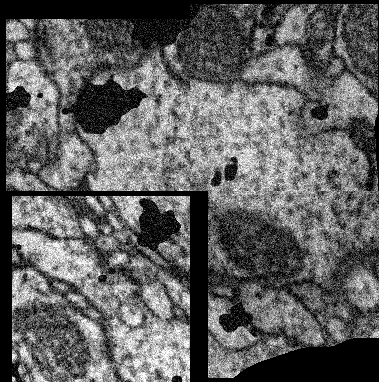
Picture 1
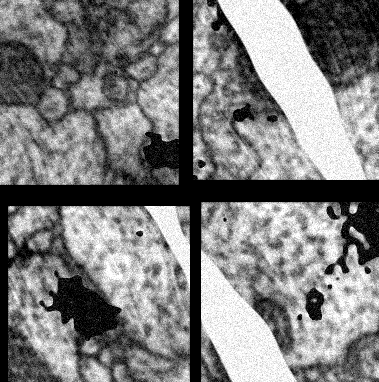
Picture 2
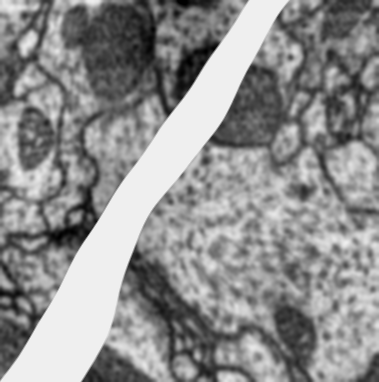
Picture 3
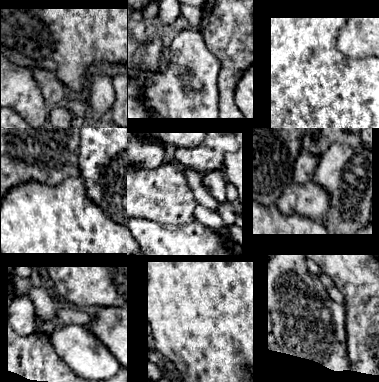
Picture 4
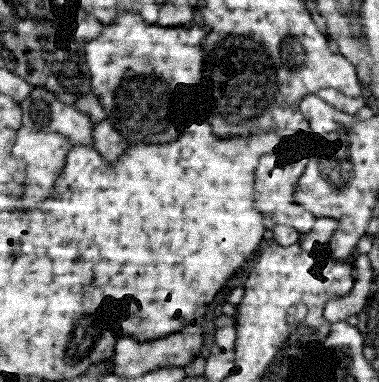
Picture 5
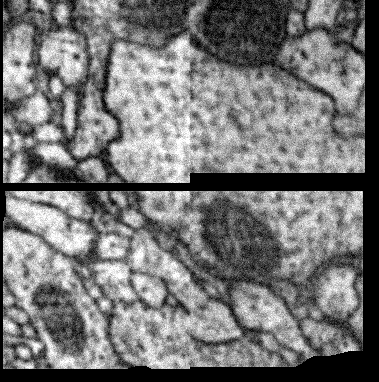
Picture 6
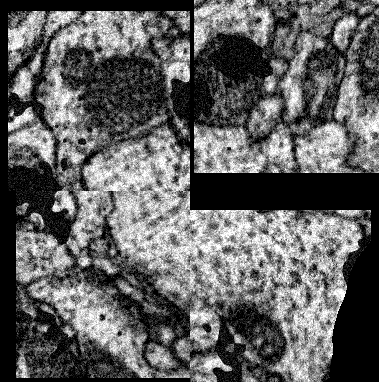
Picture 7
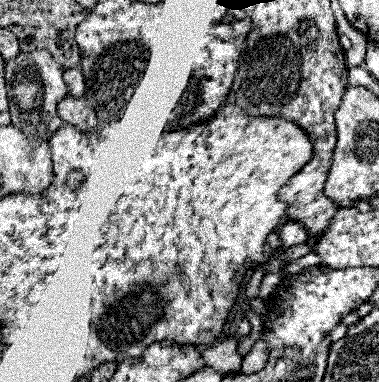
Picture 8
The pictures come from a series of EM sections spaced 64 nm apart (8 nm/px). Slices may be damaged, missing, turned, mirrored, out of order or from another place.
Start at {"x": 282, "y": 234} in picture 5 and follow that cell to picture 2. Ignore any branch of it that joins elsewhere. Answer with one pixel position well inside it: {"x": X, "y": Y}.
{"x": 40, "y": 242}

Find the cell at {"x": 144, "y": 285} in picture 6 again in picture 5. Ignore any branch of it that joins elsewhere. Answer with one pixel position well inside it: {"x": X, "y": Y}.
{"x": 218, "y": 366}

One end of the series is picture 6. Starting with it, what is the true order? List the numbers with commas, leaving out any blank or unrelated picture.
6, 1, 4, 8, 7, 3, 2, 5

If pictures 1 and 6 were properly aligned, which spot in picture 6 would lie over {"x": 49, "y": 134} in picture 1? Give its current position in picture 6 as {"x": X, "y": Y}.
{"x": 79, "y": 110}

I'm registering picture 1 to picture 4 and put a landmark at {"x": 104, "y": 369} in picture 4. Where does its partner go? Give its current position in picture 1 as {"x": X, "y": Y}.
{"x": 248, "y": 340}

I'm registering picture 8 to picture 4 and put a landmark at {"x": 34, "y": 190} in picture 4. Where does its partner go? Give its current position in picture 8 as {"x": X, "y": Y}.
{"x": 273, "y": 115}

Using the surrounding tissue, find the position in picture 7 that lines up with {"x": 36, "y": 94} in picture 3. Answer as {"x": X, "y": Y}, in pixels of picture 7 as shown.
{"x": 25, "y": 137}

